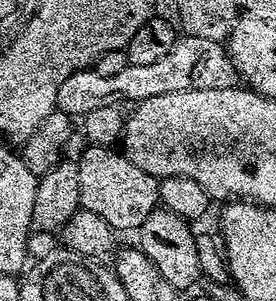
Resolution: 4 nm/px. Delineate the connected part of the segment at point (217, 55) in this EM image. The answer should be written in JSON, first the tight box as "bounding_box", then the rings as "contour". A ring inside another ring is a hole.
{"bounding_box":[56,34,240,118],"contour":[[[180,34],[177,35],[174,46],[170,46],[170,51],[163,58],[150,62],[150,66],[134,66],[129,63],[124,70],[109,77],[96,74],[91,67],[70,74],[62,82],[62,86],[58,86],[56,107],[70,117],[82,118],[90,110],[98,110],[98,106],[119,105],[120,100],[139,102],[178,90],[234,88],[240,83],[240,74],[228,57],[227,47],[221,41]]]}

